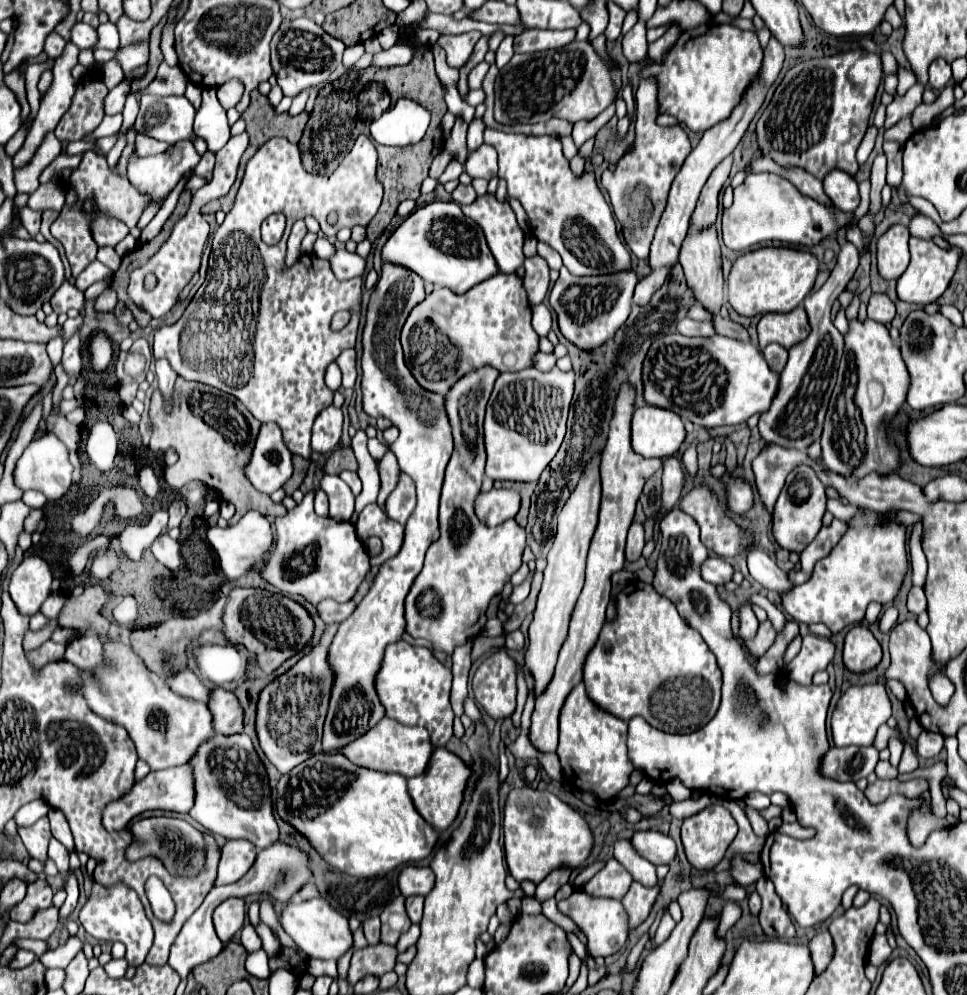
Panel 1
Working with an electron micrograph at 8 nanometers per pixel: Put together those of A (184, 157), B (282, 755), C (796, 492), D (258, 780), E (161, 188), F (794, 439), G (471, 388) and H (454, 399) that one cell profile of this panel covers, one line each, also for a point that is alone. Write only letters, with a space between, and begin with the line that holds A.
A E
B
C
D
F
G H

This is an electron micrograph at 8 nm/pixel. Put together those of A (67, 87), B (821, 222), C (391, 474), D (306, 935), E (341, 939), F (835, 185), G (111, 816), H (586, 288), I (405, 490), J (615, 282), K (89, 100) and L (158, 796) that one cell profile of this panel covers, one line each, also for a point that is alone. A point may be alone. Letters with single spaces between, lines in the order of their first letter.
A
B
C
D E
F
G L
H J
I
K

